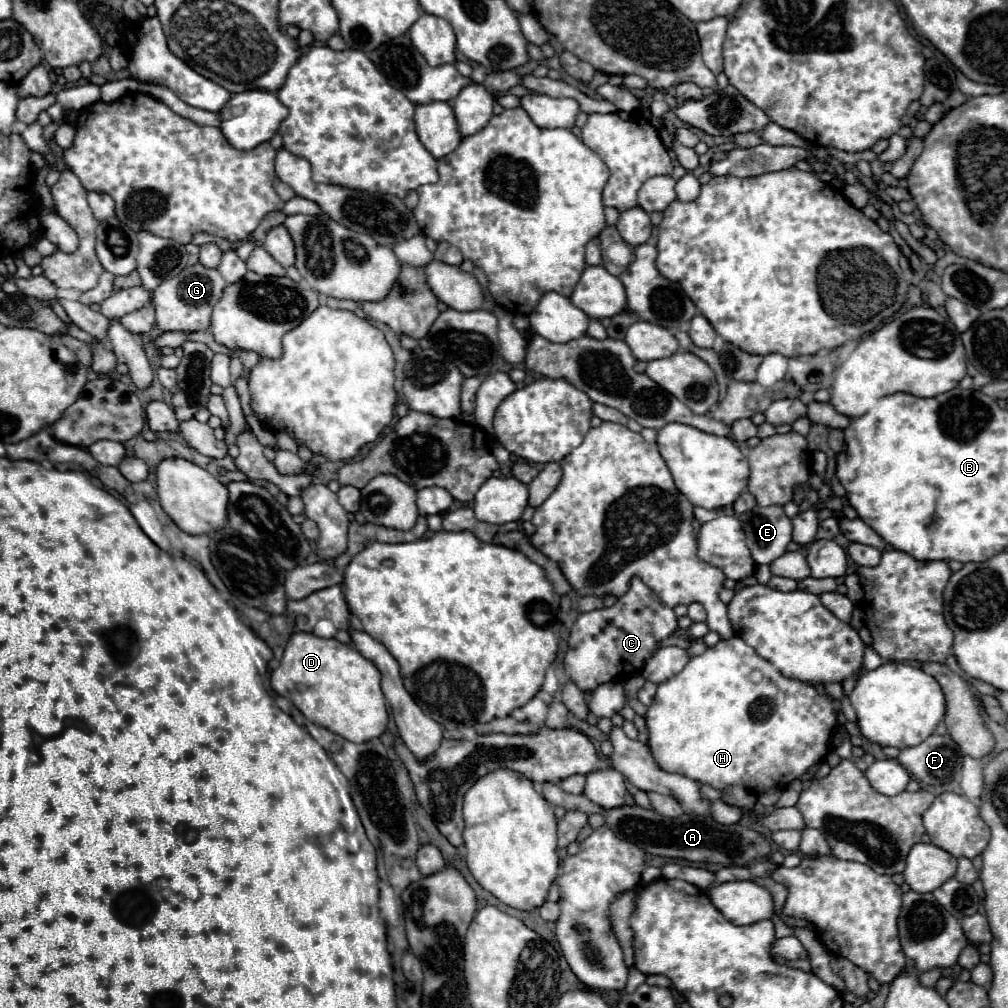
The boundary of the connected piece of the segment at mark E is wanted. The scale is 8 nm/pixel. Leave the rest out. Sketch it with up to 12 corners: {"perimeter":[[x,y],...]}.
{"perimeter":[[781,506],[741,514],[757,564],[787,552],[791,520]]}

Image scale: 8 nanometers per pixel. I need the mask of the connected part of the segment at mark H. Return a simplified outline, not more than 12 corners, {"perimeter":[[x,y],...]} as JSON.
{"perimeter":[[719,640],[647,708],[657,764],[787,788],[827,756],[829,694]]}

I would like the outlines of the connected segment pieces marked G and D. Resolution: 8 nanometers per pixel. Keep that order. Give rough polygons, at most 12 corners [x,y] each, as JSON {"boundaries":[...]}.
{"boundaries":[[[187,266],[153,292],[157,328],[207,330],[227,282]],[[295,632],[271,686],[351,742],[387,728],[381,672]]]}

